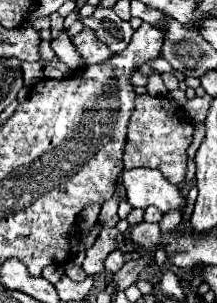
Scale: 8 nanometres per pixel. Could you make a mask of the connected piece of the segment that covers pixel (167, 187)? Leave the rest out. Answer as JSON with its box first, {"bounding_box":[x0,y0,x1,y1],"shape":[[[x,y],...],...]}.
{"bounding_box":[122,169,186,213],"shape":[[[130,169],[122,173],[126,199],[132,207],[146,209],[150,205],[158,207],[162,213],[186,209],[186,197],[180,193],[176,185],[164,179],[158,169]]]}

